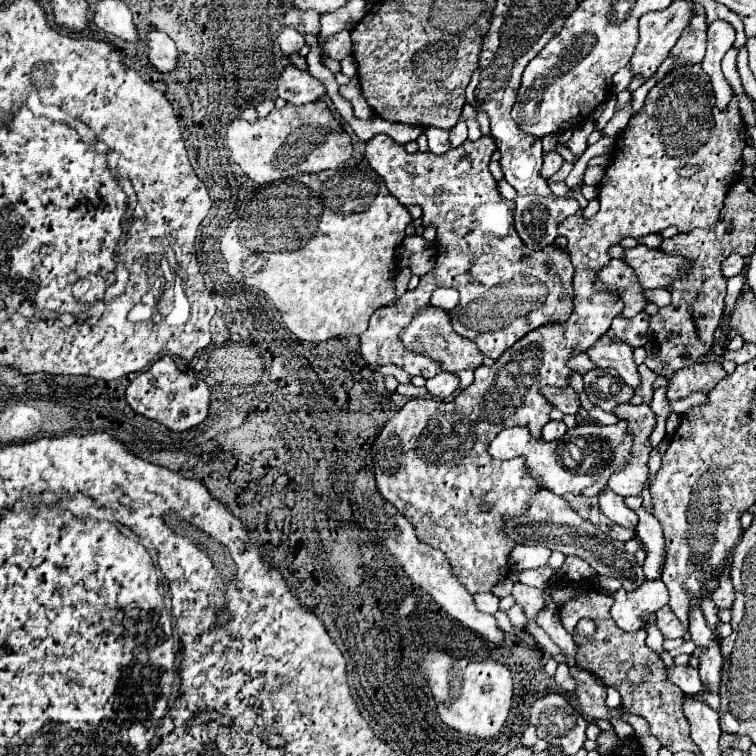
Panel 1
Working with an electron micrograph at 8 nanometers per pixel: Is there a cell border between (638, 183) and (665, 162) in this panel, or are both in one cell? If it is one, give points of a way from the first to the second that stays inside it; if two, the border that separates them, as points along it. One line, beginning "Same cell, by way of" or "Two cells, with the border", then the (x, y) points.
Same cell, by way of (658, 166)

